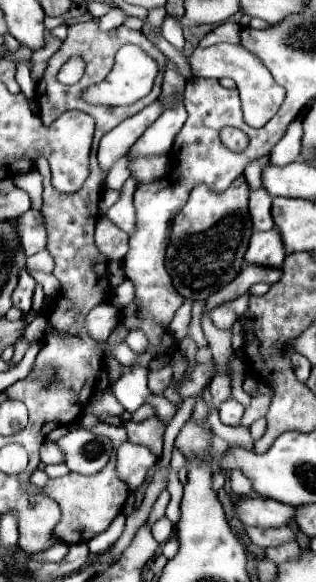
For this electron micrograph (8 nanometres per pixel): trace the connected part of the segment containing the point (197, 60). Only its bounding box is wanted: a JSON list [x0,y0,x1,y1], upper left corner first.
[189,43,285,127]

